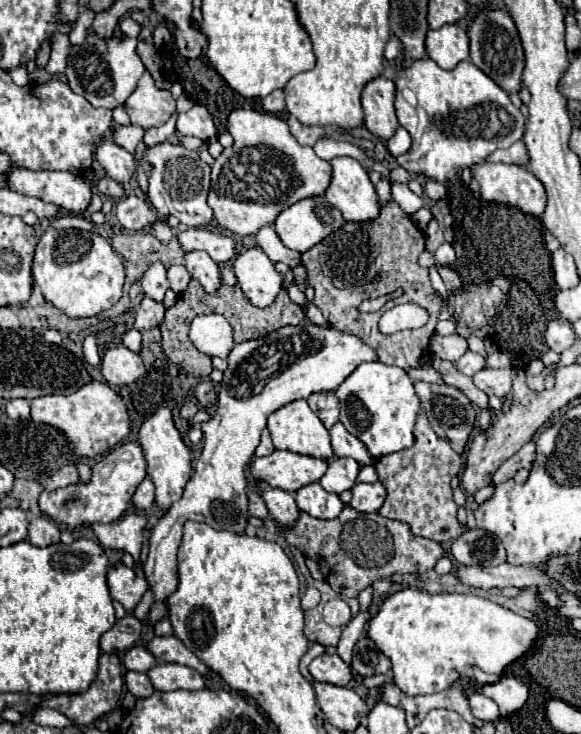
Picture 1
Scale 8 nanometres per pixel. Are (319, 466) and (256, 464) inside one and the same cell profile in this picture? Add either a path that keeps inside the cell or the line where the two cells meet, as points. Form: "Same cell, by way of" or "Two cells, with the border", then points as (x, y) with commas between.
Same cell, by way of (312, 467), (279, 467)

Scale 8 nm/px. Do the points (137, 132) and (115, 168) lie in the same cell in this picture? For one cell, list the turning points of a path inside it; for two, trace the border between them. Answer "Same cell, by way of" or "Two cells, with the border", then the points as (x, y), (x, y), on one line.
Two cells, with the border (111, 137), (117, 145), (126, 149), (129, 153), (137, 155)

